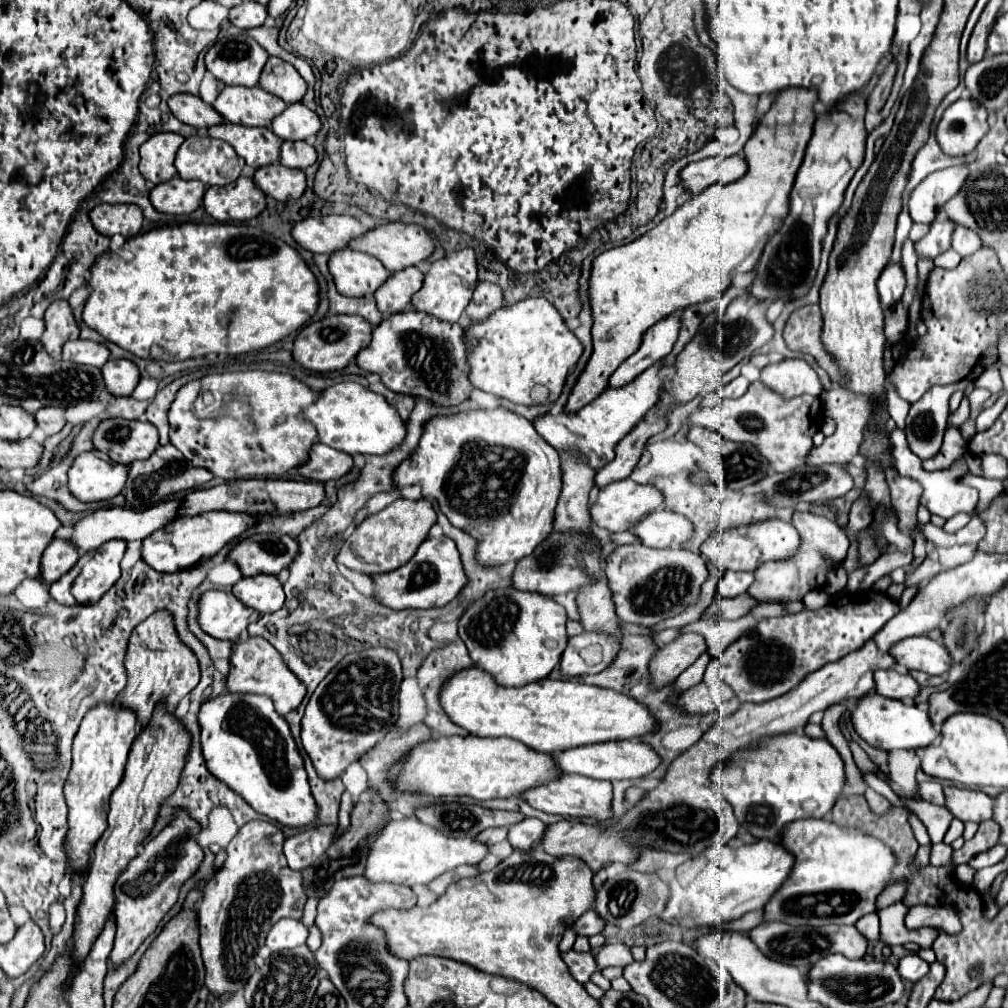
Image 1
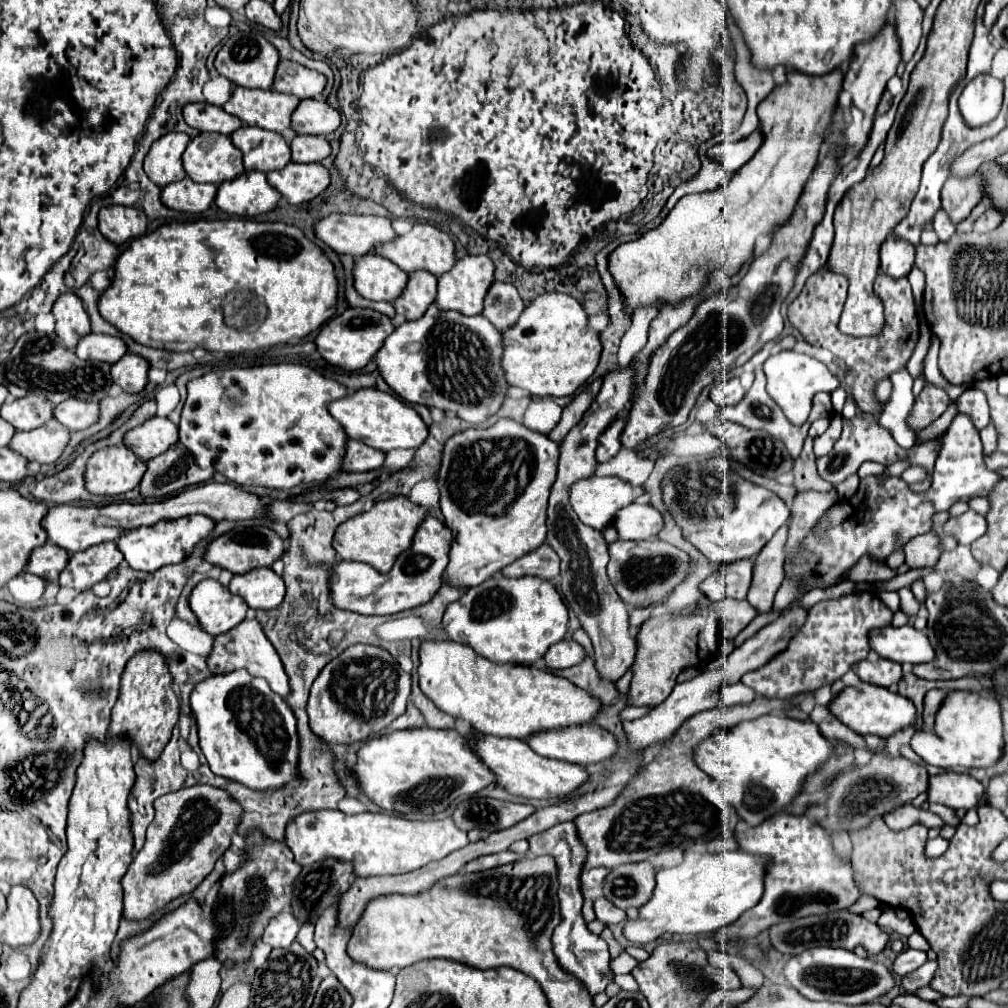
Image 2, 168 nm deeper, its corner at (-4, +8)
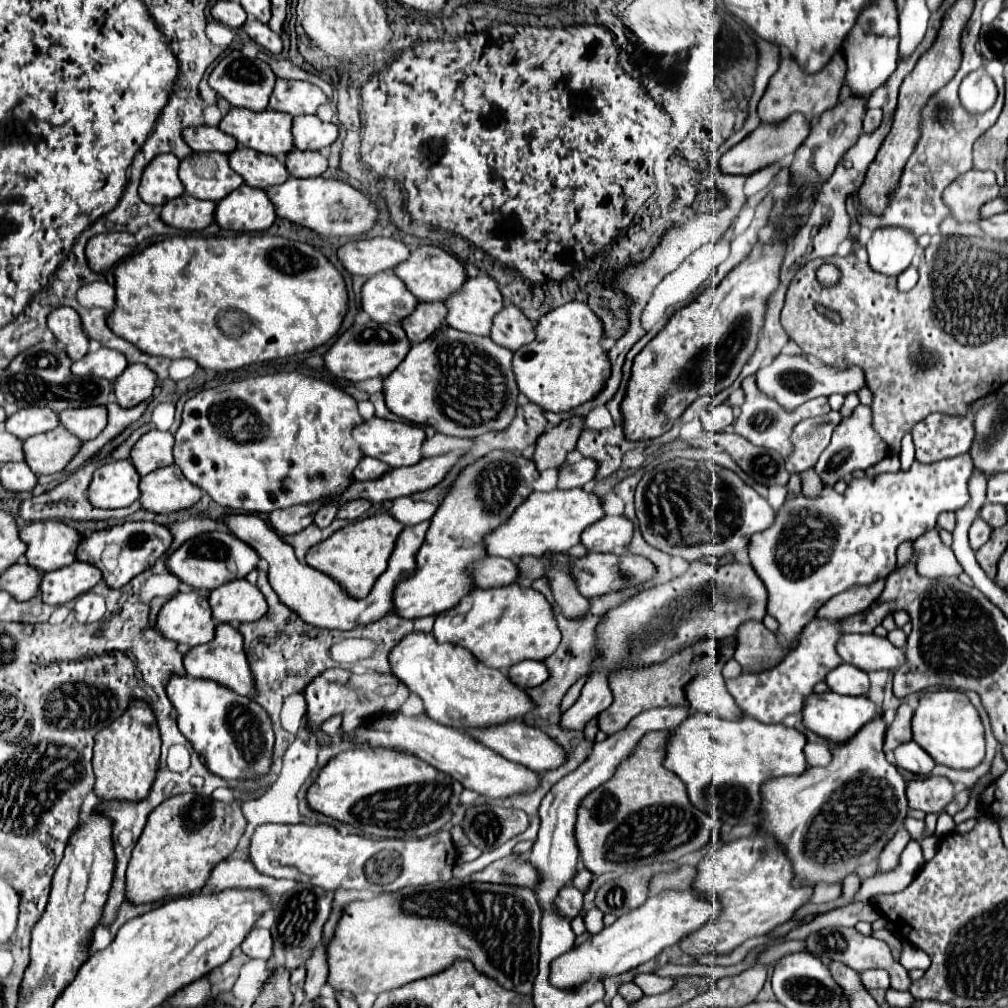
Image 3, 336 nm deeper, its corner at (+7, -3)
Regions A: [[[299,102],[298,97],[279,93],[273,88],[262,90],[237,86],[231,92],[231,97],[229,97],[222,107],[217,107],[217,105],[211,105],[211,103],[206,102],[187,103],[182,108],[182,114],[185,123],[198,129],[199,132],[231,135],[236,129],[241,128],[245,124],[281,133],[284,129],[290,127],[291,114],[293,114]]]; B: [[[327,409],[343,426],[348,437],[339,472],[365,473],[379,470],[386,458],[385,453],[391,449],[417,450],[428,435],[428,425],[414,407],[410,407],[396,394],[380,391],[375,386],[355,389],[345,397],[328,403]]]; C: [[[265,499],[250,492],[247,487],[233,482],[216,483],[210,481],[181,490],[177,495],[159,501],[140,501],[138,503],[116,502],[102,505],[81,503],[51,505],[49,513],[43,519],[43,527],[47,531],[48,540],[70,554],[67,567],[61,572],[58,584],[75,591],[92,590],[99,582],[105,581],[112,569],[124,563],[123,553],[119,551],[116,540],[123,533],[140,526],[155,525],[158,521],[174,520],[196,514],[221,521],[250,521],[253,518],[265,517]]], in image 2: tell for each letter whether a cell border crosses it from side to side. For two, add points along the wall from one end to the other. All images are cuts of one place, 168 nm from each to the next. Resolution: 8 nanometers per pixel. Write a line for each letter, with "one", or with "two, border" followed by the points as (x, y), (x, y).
A: two, border (221, 108), (233, 115), (244, 123)
B: two, border (348, 438), (360, 440), (365, 444), (378, 448), (384, 453)
C: two, border (115, 541), (99, 542), (70, 554)

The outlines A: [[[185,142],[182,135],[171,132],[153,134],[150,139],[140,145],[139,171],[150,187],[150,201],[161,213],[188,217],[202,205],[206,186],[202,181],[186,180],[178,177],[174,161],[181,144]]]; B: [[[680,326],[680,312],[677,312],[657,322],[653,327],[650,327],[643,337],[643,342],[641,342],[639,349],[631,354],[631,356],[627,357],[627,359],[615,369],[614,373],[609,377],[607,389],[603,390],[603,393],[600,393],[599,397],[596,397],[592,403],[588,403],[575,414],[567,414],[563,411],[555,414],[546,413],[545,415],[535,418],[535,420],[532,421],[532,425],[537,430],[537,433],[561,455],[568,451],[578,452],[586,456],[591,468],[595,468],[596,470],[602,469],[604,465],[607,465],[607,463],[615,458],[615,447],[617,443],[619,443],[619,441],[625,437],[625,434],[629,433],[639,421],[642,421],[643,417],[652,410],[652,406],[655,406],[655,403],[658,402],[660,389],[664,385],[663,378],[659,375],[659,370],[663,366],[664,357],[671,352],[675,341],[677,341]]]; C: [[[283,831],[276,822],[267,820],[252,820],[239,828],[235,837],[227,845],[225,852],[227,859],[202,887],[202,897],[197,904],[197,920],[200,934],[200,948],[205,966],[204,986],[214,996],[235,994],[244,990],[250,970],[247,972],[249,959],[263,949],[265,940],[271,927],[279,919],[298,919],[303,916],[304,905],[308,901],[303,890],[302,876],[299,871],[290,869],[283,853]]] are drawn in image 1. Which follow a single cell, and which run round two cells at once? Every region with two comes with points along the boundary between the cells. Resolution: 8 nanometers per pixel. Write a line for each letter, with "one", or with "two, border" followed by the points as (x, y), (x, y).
A: two, border (177, 176), (173, 176), (150, 187)
B: two, border (662, 361), (659, 360), (652, 364), (621, 386), (616, 388), (608, 387)
C: one

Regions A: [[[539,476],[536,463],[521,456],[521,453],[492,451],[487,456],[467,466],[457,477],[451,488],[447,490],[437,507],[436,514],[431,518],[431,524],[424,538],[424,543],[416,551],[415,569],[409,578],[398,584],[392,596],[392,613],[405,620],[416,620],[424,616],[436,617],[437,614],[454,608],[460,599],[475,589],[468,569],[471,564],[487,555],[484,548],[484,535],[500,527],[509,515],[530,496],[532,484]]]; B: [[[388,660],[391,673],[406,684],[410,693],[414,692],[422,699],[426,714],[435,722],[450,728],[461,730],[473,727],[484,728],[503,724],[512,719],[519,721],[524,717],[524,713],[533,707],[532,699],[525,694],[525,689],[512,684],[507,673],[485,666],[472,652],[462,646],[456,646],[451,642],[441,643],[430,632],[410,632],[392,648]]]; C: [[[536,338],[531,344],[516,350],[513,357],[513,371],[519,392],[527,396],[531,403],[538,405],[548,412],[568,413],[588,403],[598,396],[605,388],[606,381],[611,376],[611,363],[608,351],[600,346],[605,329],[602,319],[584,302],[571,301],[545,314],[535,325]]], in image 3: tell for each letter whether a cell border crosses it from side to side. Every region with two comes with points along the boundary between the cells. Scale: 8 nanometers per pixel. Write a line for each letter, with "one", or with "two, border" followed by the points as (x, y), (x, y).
A: one
B: one
C: one

